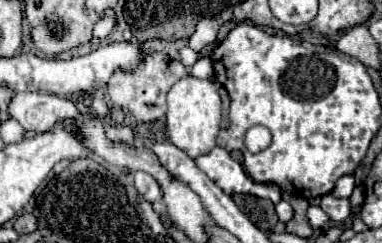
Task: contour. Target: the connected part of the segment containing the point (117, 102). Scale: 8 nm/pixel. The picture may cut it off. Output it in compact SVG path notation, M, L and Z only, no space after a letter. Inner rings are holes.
M154 39L139 44L140 48L145 50L147 58L135 72L115 72L111 76L111 80L107 84L107 92L109 92L111 104L131 112L139 122L153 122L153 120L161 118L167 112L167 104L165 104L167 92L173 88L173 84L177 80L189 76L189 70L179 62L180 59L178 57L179 51L186 43L188 44L186 39L173 41L173 45L172 41ZM171 49L175 49L175 59L171 57Z

